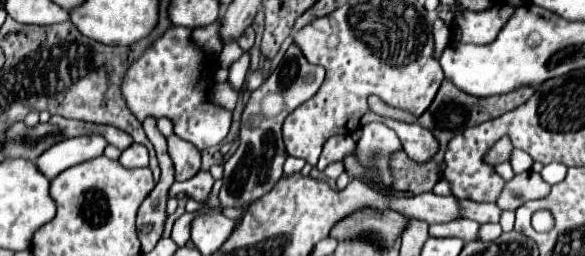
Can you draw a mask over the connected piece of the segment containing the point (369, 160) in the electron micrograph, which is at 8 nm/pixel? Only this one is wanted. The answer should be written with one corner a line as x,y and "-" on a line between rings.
381,122
362,126
362,135
355,153
369,171
376,173
385,185
393,183
389,173
389,153
401,149
401,141
395,132

